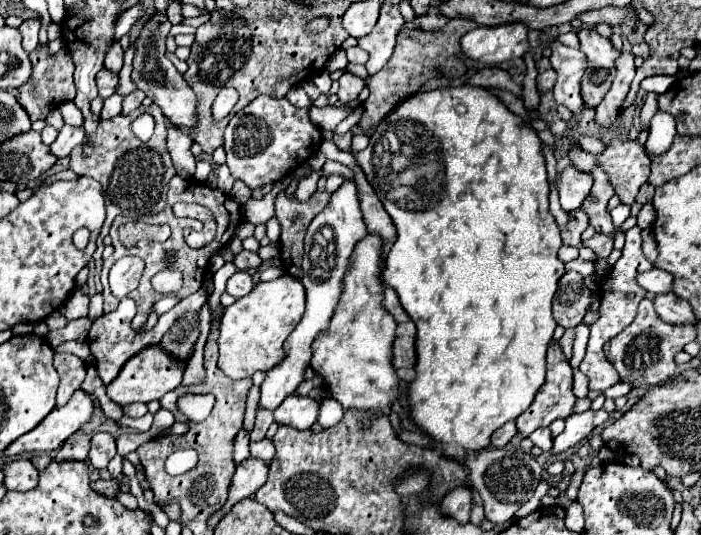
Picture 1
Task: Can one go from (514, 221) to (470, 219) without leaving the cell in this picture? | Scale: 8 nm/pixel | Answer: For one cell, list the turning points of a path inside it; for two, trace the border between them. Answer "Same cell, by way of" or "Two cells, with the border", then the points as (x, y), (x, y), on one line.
Same cell, by way of (492, 218)

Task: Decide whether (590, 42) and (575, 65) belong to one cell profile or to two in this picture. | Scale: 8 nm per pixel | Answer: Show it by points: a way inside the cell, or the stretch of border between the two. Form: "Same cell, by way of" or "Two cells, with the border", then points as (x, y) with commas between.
Two cells, with the border (580, 49), (581, 52), (585, 53), (588, 62), (587, 69), (585, 70), (584, 76), (582, 77), (580, 83), (581, 96), (585, 101), (585, 106)

